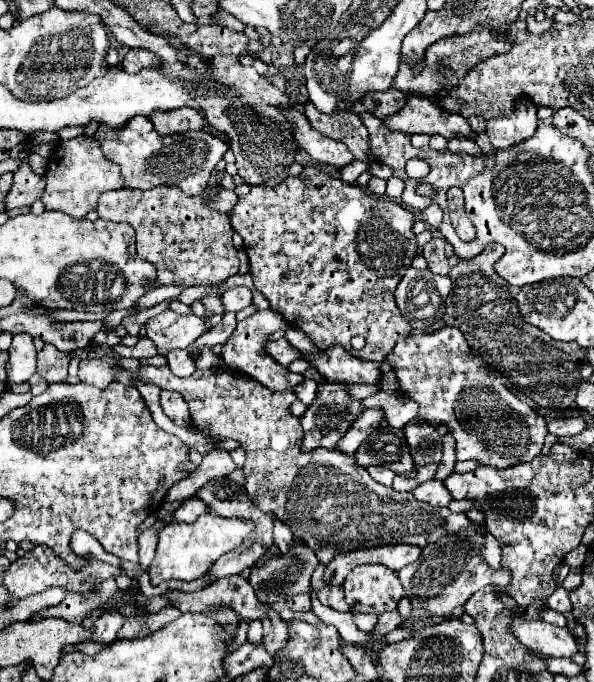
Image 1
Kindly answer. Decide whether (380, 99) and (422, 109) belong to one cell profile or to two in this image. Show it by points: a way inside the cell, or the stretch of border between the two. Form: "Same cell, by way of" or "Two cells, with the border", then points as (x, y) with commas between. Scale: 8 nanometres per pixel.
Two cells, with the border (384, 121), (385, 118), (396, 114), (405, 107), (408, 96)

